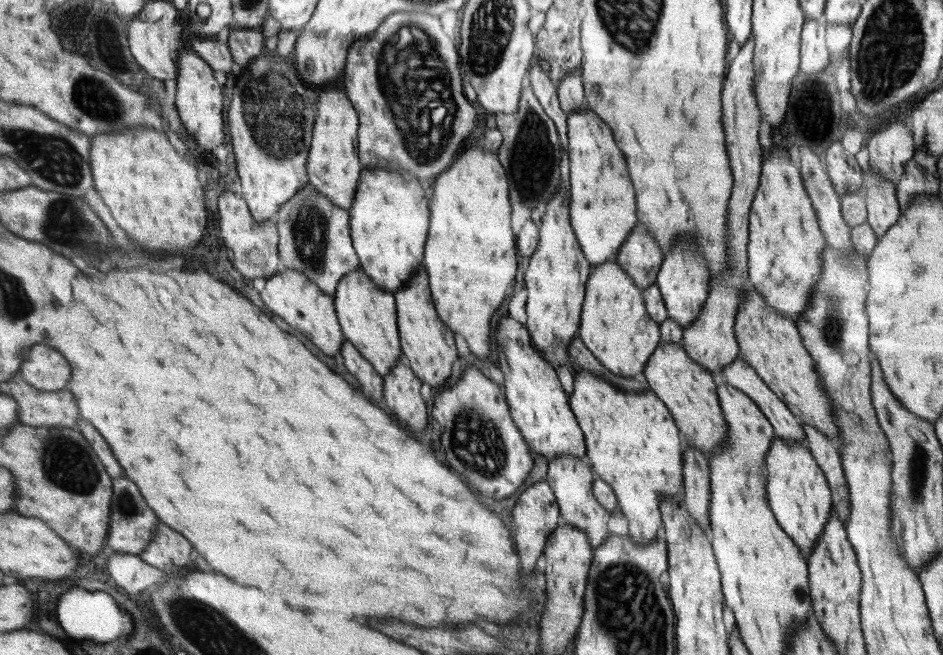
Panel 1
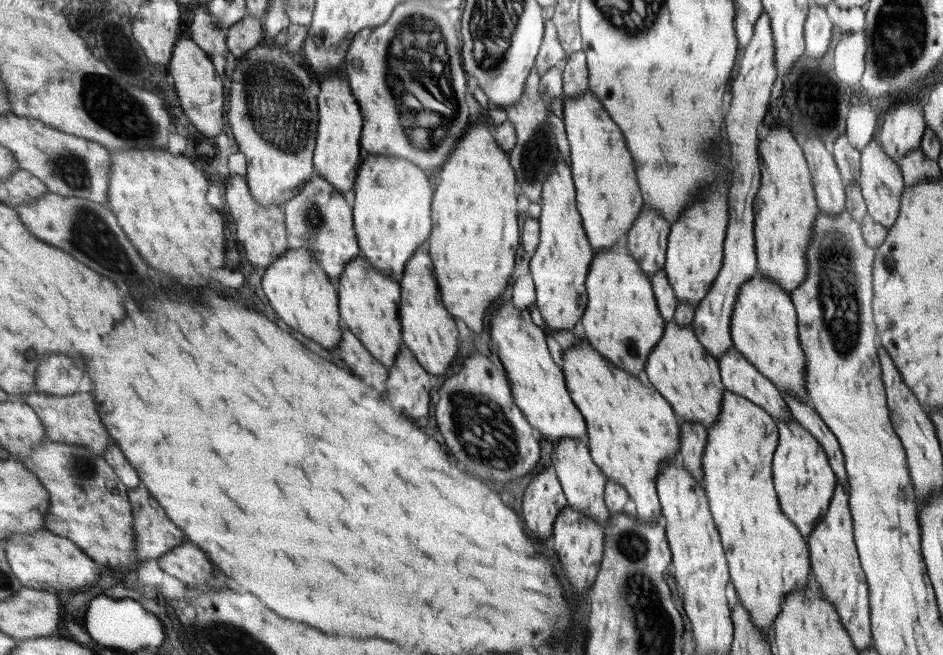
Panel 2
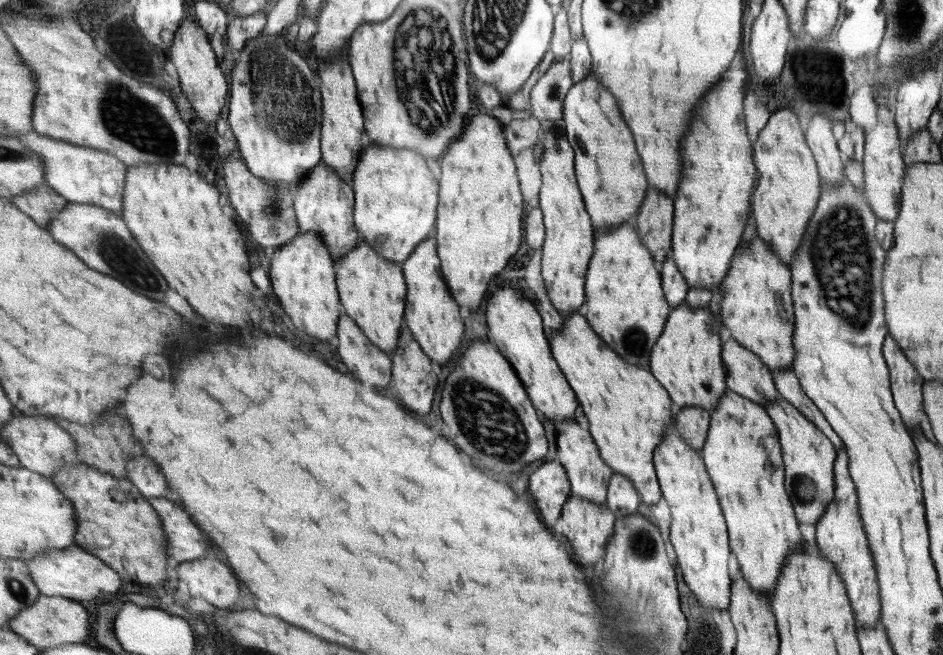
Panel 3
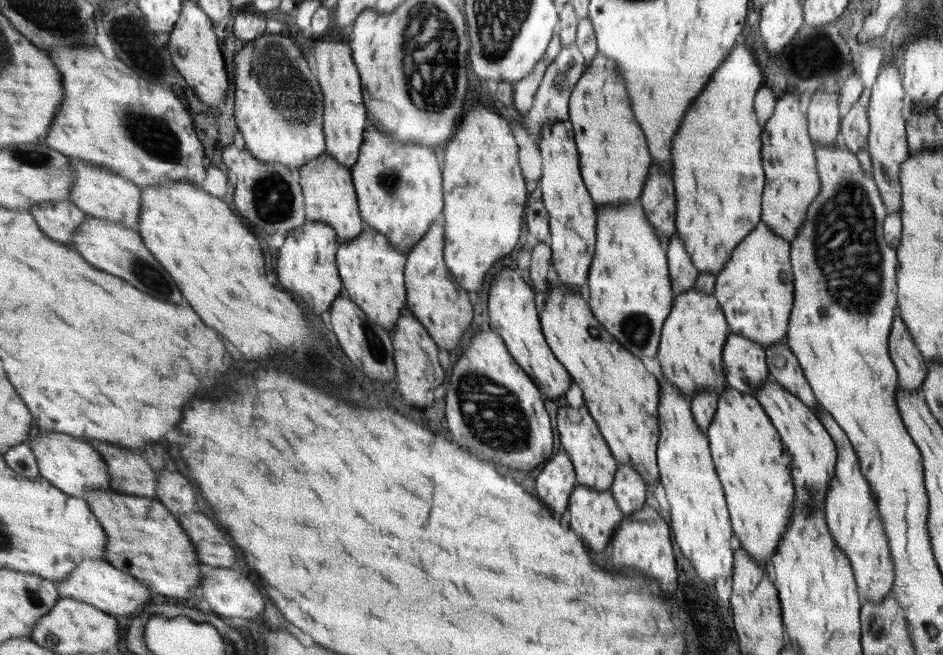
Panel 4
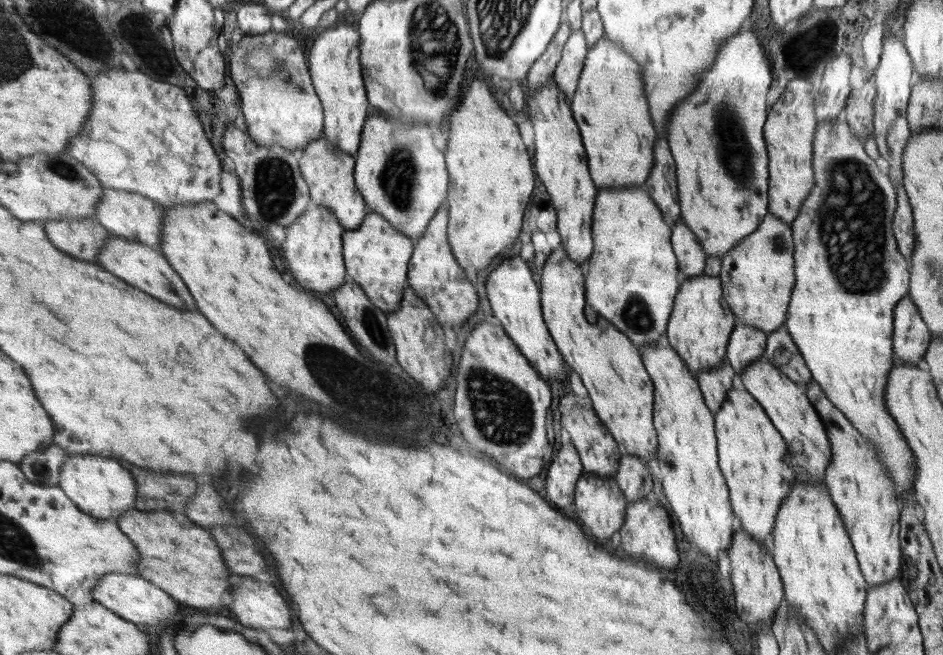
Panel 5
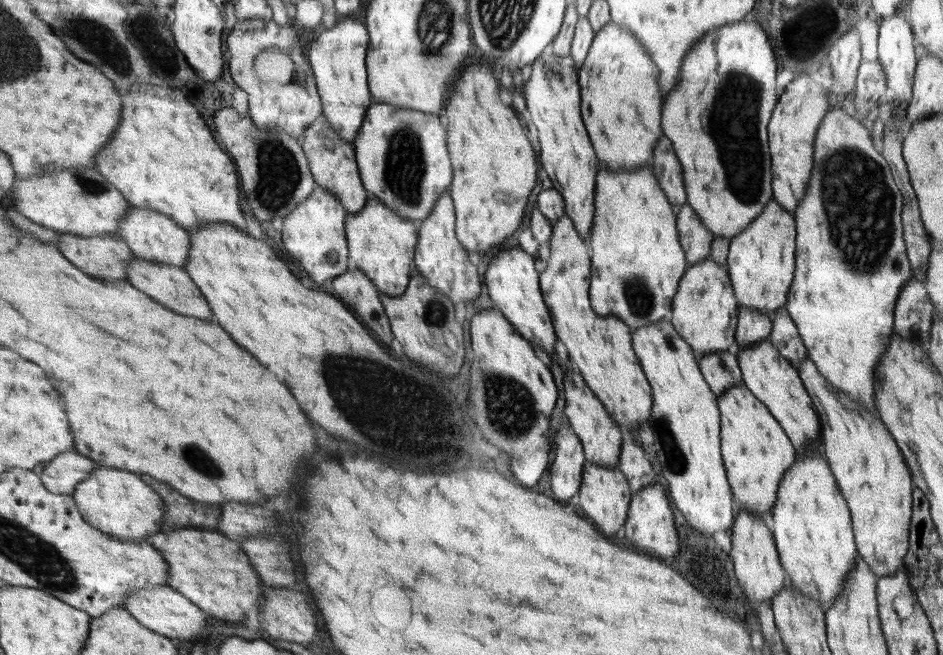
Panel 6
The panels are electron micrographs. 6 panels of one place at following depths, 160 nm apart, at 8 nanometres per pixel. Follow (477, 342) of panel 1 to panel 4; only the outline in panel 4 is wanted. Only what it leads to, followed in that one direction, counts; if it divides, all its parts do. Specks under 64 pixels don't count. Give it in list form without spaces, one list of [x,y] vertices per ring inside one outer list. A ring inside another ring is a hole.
[[[474,102],[470,112],[464,114],[462,122],[456,128],[456,136],[448,142],[444,156],[444,260],[456,282],[468,292],[480,292],[486,272],[498,262],[499,258],[510,254],[522,230],[522,217],[525,207],[531,200],[526,193],[526,182],[520,164],[518,164],[518,144],[512,135],[506,115],[490,112],[480,102]]]

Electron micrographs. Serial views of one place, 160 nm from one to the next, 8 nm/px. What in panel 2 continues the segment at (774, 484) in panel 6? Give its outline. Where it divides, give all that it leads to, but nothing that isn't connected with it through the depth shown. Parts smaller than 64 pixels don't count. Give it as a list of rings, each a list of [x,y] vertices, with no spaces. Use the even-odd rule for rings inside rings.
[[[724,391],[721,411],[712,426],[707,428],[707,443],[702,455],[703,480],[716,528],[720,533],[728,562],[728,574],[742,606],[751,614],[751,621],[766,636],[780,610],[786,594],[806,588],[811,570],[807,539],[798,527],[782,512],[773,481],[773,454],[779,432],[777,422],[761,407],[747,398]]]

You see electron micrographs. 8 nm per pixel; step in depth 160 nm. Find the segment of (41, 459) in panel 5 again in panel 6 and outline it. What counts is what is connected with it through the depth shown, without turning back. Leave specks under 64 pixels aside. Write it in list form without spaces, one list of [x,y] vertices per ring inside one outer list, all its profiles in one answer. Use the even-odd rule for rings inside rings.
[[[62,452],[48,462],[42,471],[42,482],[54,494],[74,494],[80,484],[99,464],[76,452]]]

